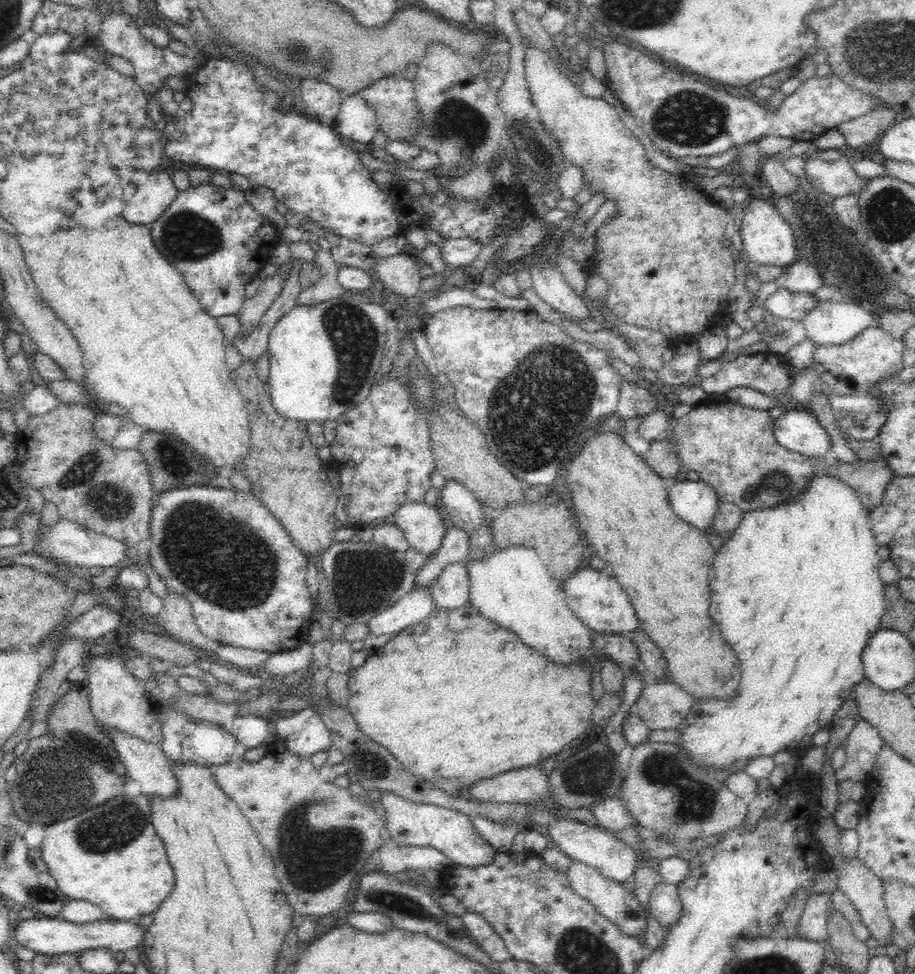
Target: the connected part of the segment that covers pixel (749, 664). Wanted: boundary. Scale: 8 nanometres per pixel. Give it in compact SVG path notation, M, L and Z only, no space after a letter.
M815 473L807 483L806 488L802 488L802 492L798 492L798 496L795 498L790 498L790 500L784 500L784 502L778 502L778 504L774 504L774 506L764 507L764 508L756 508L756 510L748 510L748 512L744 512L742 518L739 520L738 526L736 526L736 530L732 532L730 537L724 539L724 542L719 548L715 549L714 554L714 564L712 564L712 570L710 570L710 588L712 588L712 604L710 604L710 616L716 620L716 624L720 626L720 630L722 630L722 636L726 638L726 642L734 648L734 652L738 654L738 658L740 658L740 662L742 662L742 682L740 682L740 686L738 687L738 694L730 700L730 699L706 699L703 701L693 701L693 705L690 711L690 714L687 714L684 717L684 720L680 723L679 731L681 732L681 740L678 742L680 744L685 753L691 758L691 760L700 765L711 766L711 768L728 768L734 762L740 761L740 766L743 767L743 764L756 757L756 756L773 756L776 752L780 752L780 750L794 750L794 748L798 748L798 746L806 746L806 748L810 748L813 746L812 743L812 735L815 732L818 732L822 727L828 727L830 725L830 720L832 720L832 716L834 716L834 712L846 702L846 700L851 698L850 692L854 688L854 684L858 684L858 680L862 680L864 678L864 667L862 667L862 653L866 648L867 643L869 642L869 638L881 628L881 616L884 614L886 610L886 601L884 598L884 581L879 577L879 566L881 563L880 557L878 557L878 550L880 544L877 543L875 539L874 533L871 529L871 524L869 524L869 514L870 509L865 508L863 506L862 501L858 498L856 491L846 485L846 483L842 483L842 480L838 479L838 477L834 475L826 475L826 473Z

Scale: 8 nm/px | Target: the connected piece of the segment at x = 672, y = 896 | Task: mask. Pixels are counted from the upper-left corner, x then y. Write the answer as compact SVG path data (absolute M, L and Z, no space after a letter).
M659 883L649 897L649 912L666 929L682 914L682 901L674 884Z

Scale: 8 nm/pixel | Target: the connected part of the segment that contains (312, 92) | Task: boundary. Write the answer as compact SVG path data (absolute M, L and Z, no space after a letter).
M304 78L300 80L299 90L310 116L337 116L341 106L337 88L318 78Z

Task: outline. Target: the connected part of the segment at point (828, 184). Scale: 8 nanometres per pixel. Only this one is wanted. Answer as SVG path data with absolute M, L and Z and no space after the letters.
M846 154L839 161L824 161L819 156L808 155L805 157L804 174L816 190L833 197L850 192L858 195L868 182L867 178L854 173Z

